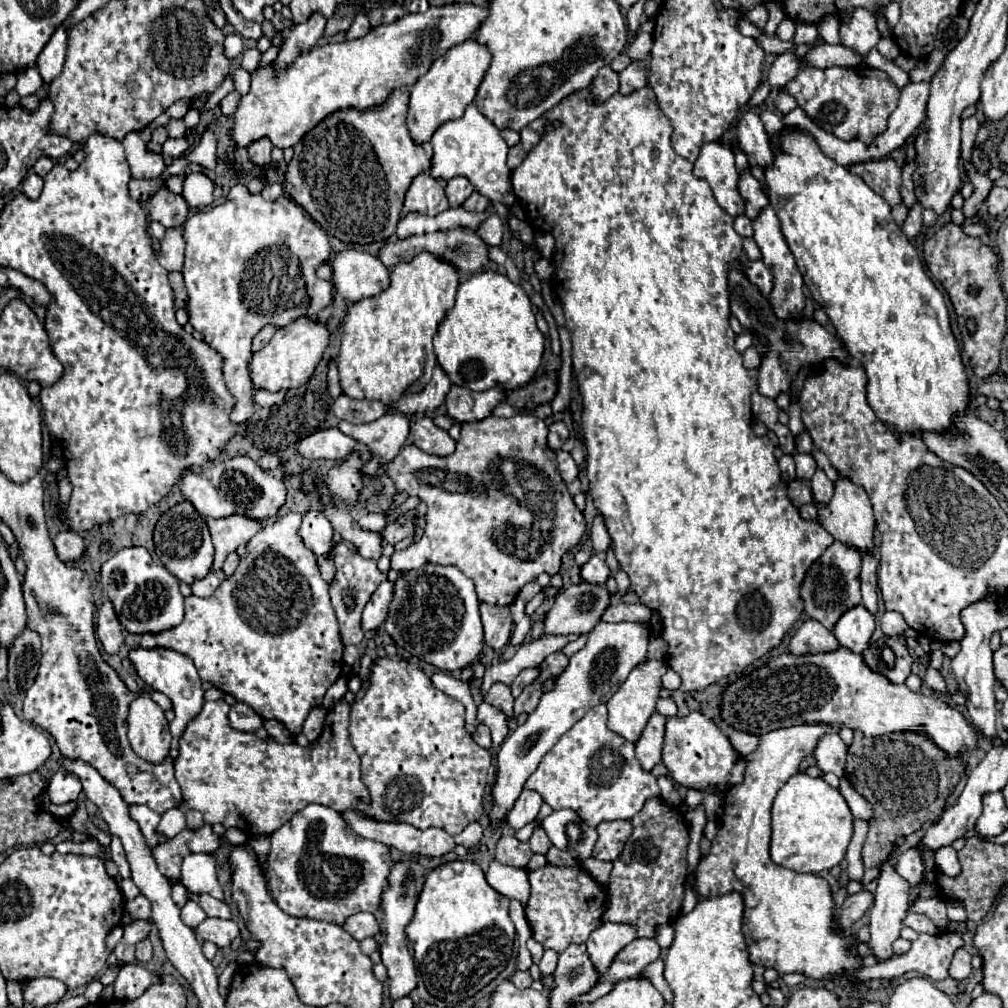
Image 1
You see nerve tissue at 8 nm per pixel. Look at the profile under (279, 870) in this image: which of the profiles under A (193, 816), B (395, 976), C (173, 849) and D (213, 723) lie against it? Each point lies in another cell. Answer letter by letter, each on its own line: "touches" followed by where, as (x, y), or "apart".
A: apart
B: touches (384, 889)
C: apart
D: touches (303, 808)

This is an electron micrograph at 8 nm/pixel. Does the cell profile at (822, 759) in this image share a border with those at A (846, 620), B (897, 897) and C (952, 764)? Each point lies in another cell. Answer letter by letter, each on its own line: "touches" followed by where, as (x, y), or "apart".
A: apart
B: apart
C: touches (845, 760)

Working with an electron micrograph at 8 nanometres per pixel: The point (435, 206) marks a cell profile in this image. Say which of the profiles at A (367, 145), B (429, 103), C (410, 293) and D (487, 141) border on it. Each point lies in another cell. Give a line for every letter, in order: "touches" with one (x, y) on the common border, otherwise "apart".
A: touches (407, 190)
B: apart
C: apart
D: touches (432, 176)

